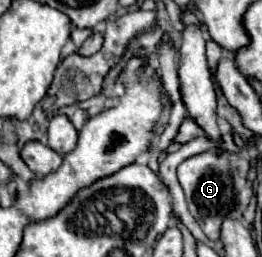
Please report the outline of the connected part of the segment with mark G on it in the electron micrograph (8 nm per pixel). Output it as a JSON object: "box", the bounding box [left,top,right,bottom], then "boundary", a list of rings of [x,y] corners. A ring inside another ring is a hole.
{"box":[178,148,238,240],"boundary":[[[216,148],[216,150],[208,150],[192,158],[186,158],[178,166],[178,180],[184,188],[188,208],[210,240],[220,240],[220,226],[224,222],[224,214],[228,214],[228,210],[234,208],[234,200],[236,200],[234,176],[238,174],[238,170],[232,166],[230,156],[232,154],[228,150]]]}

